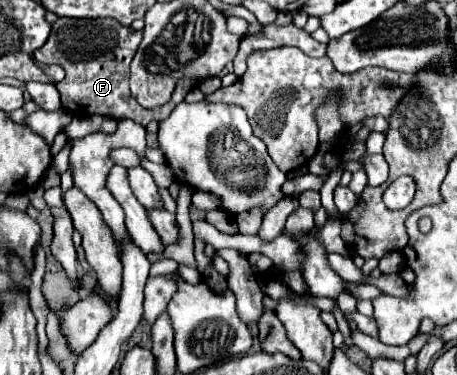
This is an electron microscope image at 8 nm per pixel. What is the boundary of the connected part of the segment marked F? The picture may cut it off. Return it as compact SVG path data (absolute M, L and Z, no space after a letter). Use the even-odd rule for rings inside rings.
M57 18L53 24L51 36L35 52L35 60L43 64L59 64L65 70L65 78L57 84L57 90L61 94L63 108L69 110L75 116L109 116L115 120L131 118L139 122L141 126L147 126L149 122L161 122L165 120L175 104L179 104L185 94L191 90L193 82L181 82L177 86L177 92L173 92L171 106L161 106L153 110L145 110L137 104L137 100L131 98L129 92L129 64L141 44L141 32L121 26L119 22L113 22L111 18L99 18L99 20L73 20L73 18Z

